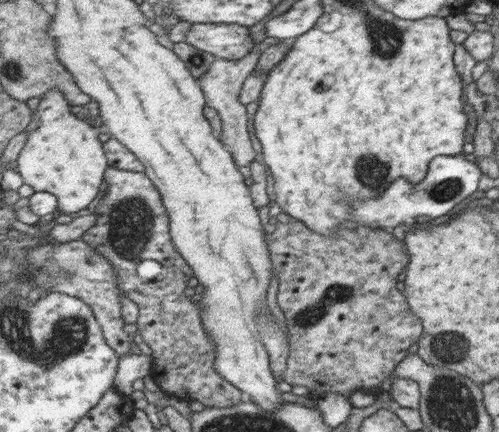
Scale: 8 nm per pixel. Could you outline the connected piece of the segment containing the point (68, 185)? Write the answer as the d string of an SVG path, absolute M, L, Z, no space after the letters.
M50 89L40 98L26 129L26 143L16 161L16 170L21 173L24 184L32 187L34 192L54 195L57 209L67 215L86 209L96 199L104 181L104 171L107 171L106 151L102 151L94 127L74 115L71 107L64 93L58 89Z

